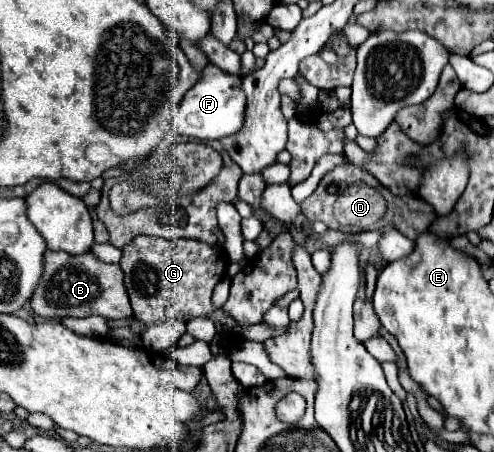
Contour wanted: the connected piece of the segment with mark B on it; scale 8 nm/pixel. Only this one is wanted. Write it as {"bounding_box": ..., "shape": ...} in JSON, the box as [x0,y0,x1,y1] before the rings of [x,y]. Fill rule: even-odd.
{"bounding_box":[30,251,132,319],"shape":[[[46,251],[44,273],[30,303],[32,311],[44,319],[90,315],[102,315],[104,319],[132,317],[132,307],[126,295],[122,269],[114,263],[108,265],[98,261],[92,253],[68,255],[66,251]]]}

